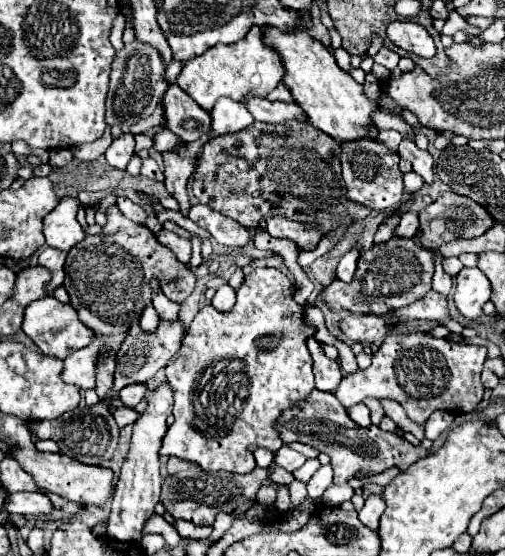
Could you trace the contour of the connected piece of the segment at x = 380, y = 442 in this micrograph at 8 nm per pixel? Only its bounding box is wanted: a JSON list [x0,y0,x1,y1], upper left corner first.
[278,389,434,483]

